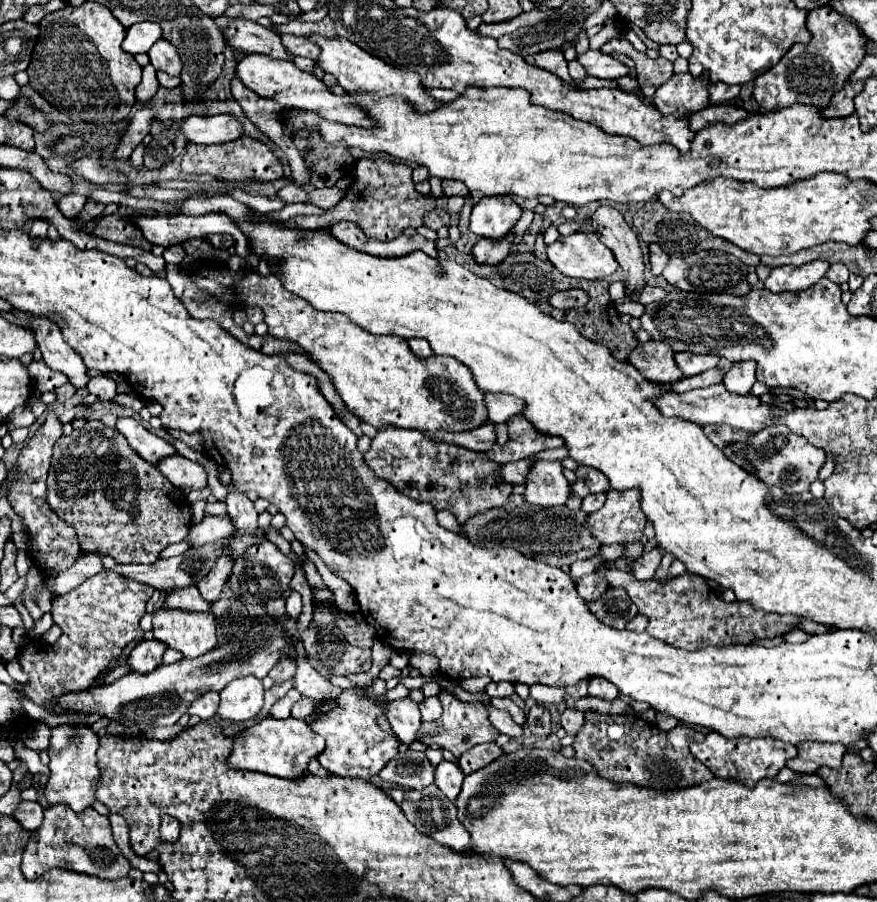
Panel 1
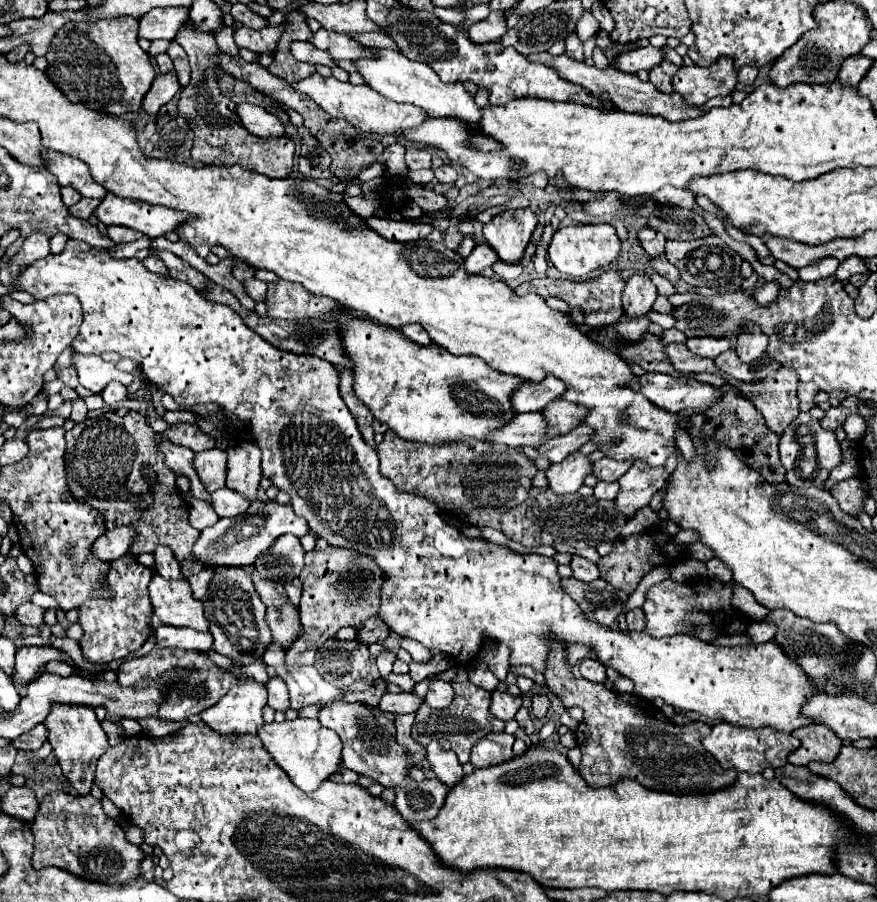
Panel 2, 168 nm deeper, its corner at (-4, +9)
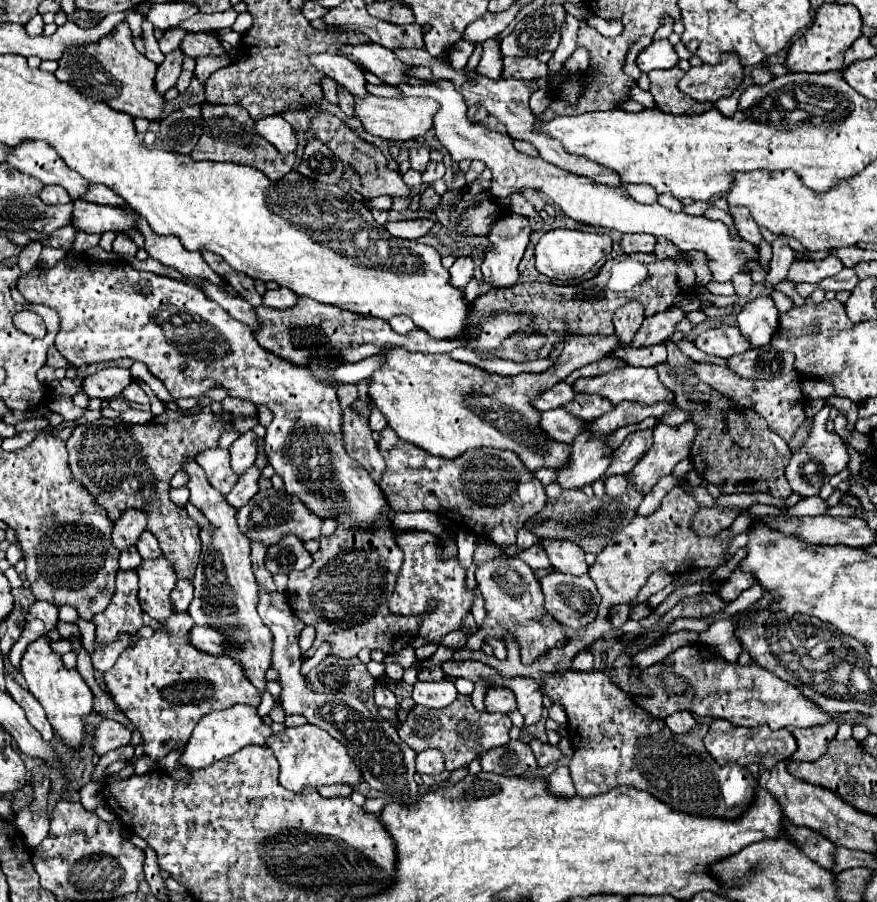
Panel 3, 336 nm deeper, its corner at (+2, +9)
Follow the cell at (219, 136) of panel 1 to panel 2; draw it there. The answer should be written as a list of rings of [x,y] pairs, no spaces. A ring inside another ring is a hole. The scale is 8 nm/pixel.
[[[241,102],[237,106],[237,116],[239,116],[241,124],[255,136],[261,136],[261,138],[287,136],[285,126],[281,124],[281,120],[275,114],[263,110],[261,106],[255,106],[255,104],[249,104],[249,102]]]

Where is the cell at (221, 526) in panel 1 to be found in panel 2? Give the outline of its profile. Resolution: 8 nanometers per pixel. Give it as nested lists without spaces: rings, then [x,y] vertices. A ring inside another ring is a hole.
[[[221,488],[217,492],[211,494],[213,496],[213,506],[215,512],[219,514],[219,518],[227,518],[227,516],[239,516],[245,514],[249,508],[249,500],[245,500],[243,496],[237,496],[237,492],[229,490],[229,488]]]

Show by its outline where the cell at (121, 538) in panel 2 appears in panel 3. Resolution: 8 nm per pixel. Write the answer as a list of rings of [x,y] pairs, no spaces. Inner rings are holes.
[[[135,510],[123,512],[123,516],[113,526],[113,534],[111,534],[113,546],[117,550],[125,550],[137,544],[137,538],[145,530],[145,526],[147,526],[147,516],[143,516],[143,512],[135,512]]]

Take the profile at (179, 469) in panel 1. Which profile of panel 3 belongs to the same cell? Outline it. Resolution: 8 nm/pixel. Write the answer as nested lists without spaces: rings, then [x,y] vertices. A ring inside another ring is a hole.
[[[215,448],[215,450],[205,450],[199,456],[195,456],[197,464],[205,470],[209,484],[219,490],[221,494],[231,492],[231,488],[235,486],[235,480],[239,476],[235,476],[231,472],[231,464],[229,464],[229,452]]]

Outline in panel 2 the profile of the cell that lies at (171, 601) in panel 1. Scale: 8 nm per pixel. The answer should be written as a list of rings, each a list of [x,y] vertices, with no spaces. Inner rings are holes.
[[[169,546],[155,548],[153,556],[155,556],[155,566],[153,566],[153,570],[157,570],[157,574],[161,574],[161,576],[167,578],[167,580],[181,580],[181,578],[185,578],[185,576],[181,574],[179,562],[175,560],[175,556],[173,556],[173,552],[171,552]]]

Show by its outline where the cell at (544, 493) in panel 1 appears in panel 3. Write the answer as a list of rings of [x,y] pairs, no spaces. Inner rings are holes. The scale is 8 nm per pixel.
[[[577,436],[571,442],[571,454],[567,464],[563,464],[557,472],[557,484],[563,490],[583,488],[603,476],[611,462],[611,450],[603,440],[583,440]]]

